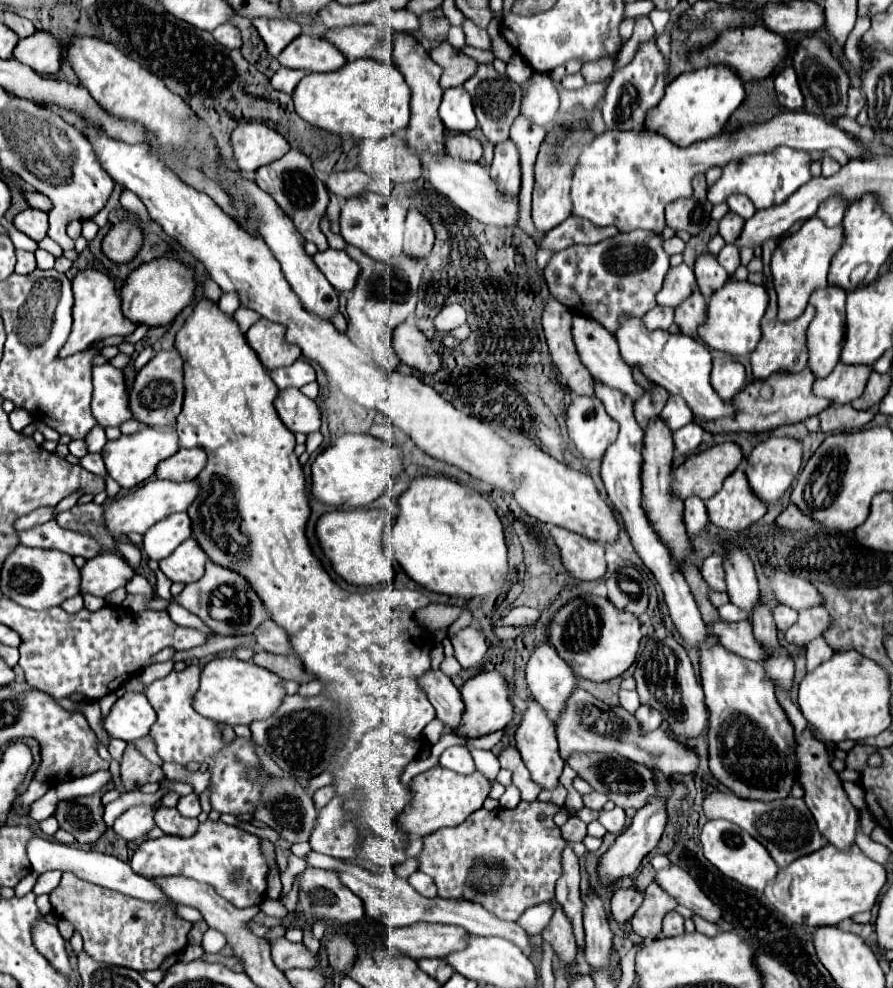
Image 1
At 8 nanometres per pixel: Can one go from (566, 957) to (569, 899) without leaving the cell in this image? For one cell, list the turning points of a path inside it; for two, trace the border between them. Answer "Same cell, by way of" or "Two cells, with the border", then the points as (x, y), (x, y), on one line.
Two cells, with the border (554, 898), (555, 902), (561, 905), (561, 908), (564, 910), (564, 913), (568, 916), (569, 922), (572, 922), (574, 935), (578, 947)

